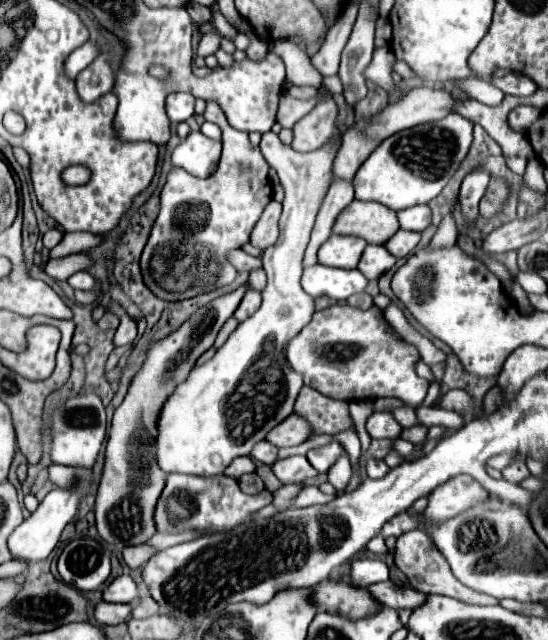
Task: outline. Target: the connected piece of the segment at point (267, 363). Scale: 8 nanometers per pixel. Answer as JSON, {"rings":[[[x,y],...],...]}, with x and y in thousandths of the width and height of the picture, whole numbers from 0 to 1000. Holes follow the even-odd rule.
{"rings":[[[500,206],[478,209],[474,238],[507,269],[522,297],[511,338],[511,369],[504,381],[482,391],[478,416],[489,428],[489,447],[478,453],[478,478],[445,500],[409,534],[405,544],[369,572],[358,572],[339,600],[328,600],[296,638],[288,656],[285,709],[299,738],[332,738],[354,744],[394,744],[434,716],[453,713],[467,691],[522,656],[536,644],[536,628],[555,603],[555,591],[536,581],[522,563],[522,538],[536,528],[573,491],[573,466],[551,447],[551,394],[566,375],[573,341],[602,291],[606,253],[617,225],[584,231],[580,238],[547,241],[511,222]],[[453,591],[453,603],[438,609],[438,597]]]}

